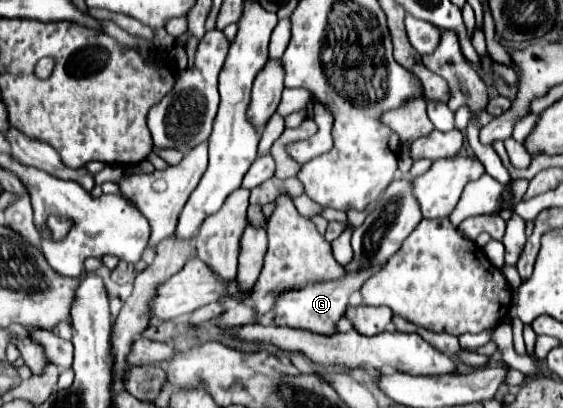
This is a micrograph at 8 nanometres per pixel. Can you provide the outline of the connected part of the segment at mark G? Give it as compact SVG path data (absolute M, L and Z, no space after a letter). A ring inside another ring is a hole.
M359 271L359 273L347 273L345 277L337 279L337 281L321 281L321 283L307 283L303 287L295 287L289 291L283 291L277 301L275 301L275 325L279 327L299 327L305 331L315 331L315 333L323 333L323 335L331 335L335 333L335 323L337 319L345 313L347 309L347 299L355 289L361 289L361 285L365 283L365 279L375 273L373 271Z

